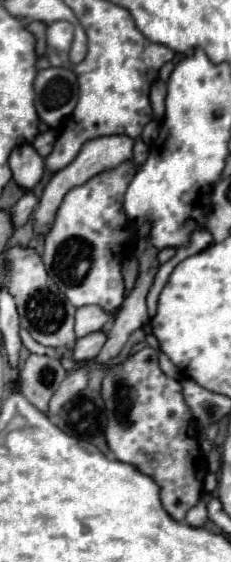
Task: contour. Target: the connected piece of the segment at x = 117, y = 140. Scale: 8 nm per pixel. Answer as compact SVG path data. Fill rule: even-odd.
M101 136L101 138L93 138L89 142L85 142L85 146L81 148L79 156L63 170L59 170L51 182L45 186L43 190L43 196L39 200L39 206L35 208L33 212L33 234L39 236L39 234L49 234L53 222L55 222L55 216L57 216L57 210L63 202L63 196L75 188L75 186L81 186L85 182L89 182L93 176L105 172L105 170L111 170L123 162L127 162L131 158L131 150L133 150L133 144L135 140L129 138L129 136Z

